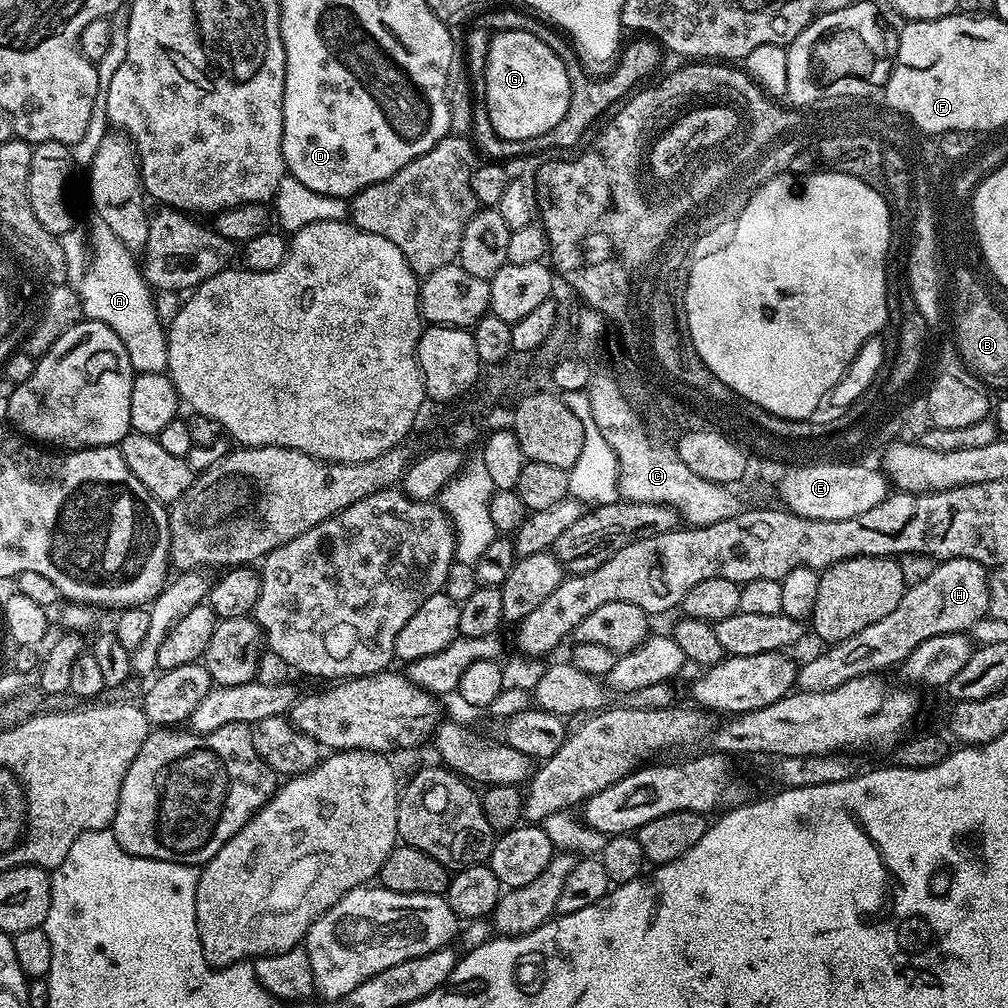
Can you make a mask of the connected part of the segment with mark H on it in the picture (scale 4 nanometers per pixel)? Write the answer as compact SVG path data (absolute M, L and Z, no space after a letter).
M958 558L937 563L934 574L926 582L911 585L905 591L902 602L886 614L874 626L858 630L854 638L825 647L825 652L809 658L796 669L795 687L801 692L825 692L834 690L859 676L883 673L883 668L895 669L926 638L938 638L938 634L967 633L984 616L988 615L988 573L983 564L970 558Z

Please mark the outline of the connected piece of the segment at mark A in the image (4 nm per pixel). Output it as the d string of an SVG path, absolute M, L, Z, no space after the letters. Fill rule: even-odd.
M93 213L90 218L88 228L86 227L89 256L85 265L83 280L78 285L83 317L94 321L102 321L118 334L123 345L126 346L133 371L137 373L165 372L168 367L167 331L157 314L153 291L145 280L139 265L134 264L135 255L121 242L114 230L103 221L102 216Z

